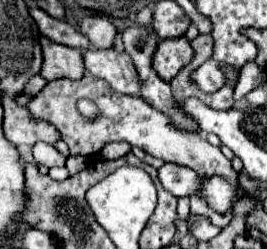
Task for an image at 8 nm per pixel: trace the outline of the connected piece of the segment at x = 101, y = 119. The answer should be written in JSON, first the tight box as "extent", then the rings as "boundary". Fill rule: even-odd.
{"extent":[26,75,248,227],"boundary":[[[84,75],[78,81],[72,81],[72,79],[66,79],[66,77],[58,79],[58,81],[48,81],[46,87],[36,97],[32,97],[26,107],[30,109],[30,113],[34,113],[34,117],[44,119],[58,129],[60,137],[68,145],[70,157],[72,155],[90,157],[90,155],[100,153],[106,143],[128,141],[130,145],[140,147],[142,151],[154,155],[154,157],[160,157],[164,161],[172,161],[172,163],[178,163],[178,165],[186,165],[186,167],[194,169],[196,173],[202,173],[202,177],[214,177],[214,175],[226,177],[226,181],[232,181],[234,189],[238,189],[238,197],[234,199],[234,205],[230,205],[230,213],[214,213],[214,209],[210,209],[206,205],[206,201],[202,201],[202,197],[190,197],[190,203],[192,203],[190,213],[206,215],[216,227],[230,225],[230,221],[234,219],[236,203],[248,199],[248,191],[240,187],[238,173],[234,173],[230,161],[222,155],[220,147],[212,147],[200,133],[186,133],[186,131],[180,131],[180,129],[172,127],[168,117],[164,113],[156,111],[144,99],[134,97],[134,95],[116,93],[102,79],[96,79],[92,75]],[[80,99],[96,101],[98,117],[94,117],[94,121],[86,121],[86,117],[82,117],[82,113],[78,113],[76,103]]]}

